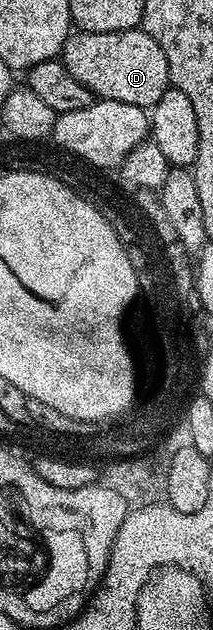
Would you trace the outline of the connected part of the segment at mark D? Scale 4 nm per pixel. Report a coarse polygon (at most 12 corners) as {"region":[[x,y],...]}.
{"region":[[144,29],[74,30],[60,62],[97,99],[151,109],[171,84]]}

